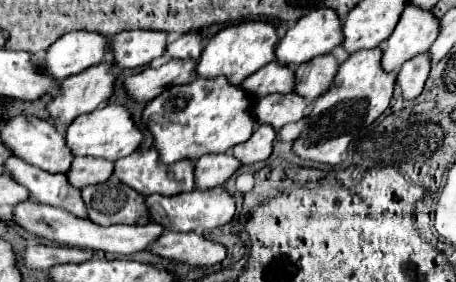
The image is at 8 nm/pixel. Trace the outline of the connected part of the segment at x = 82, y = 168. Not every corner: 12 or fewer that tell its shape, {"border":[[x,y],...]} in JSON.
{"border":[[74,158],[68,180],[74,188],[106,182],[114,162]]}

